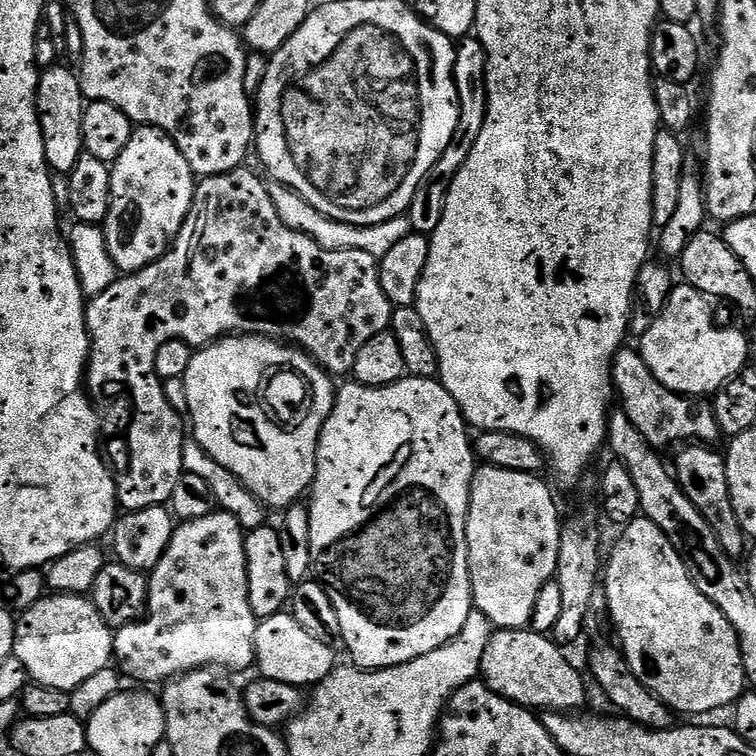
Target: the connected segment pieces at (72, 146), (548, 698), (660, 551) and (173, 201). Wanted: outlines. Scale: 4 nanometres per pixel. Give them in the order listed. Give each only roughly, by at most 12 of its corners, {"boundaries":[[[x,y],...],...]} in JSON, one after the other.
{"boundaries":[[[75,71],[40,72],[36,113],[49,169],[81,152],[84,91]],[[528,628],[493,631],[480,676],[521,708],[575,713],[585,677]],[[654,522],[602,596],[628,669],[673,713],[746,691],[740,643]],[[133,131],[102,225],[117,273],[165,256],[198,177],[172,137]]]}

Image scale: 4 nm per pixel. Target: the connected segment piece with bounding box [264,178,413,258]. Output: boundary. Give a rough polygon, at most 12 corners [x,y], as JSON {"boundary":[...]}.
{"boundary":[[264,180],[278,218],[326,250],[379,258],[413,235],[407,215],[359,228]]}

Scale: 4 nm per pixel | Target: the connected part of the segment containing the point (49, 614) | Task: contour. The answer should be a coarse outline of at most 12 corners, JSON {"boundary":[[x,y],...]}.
{"boundary":[[48,594],[16,620],[31,683],[72,693],[113,663],[87,595]]}

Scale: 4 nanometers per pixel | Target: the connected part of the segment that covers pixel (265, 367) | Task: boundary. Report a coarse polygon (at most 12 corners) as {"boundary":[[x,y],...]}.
{"boundary":[[233,334],[193,351],[191,435],[261,504],[311,489],[333,377]]}

